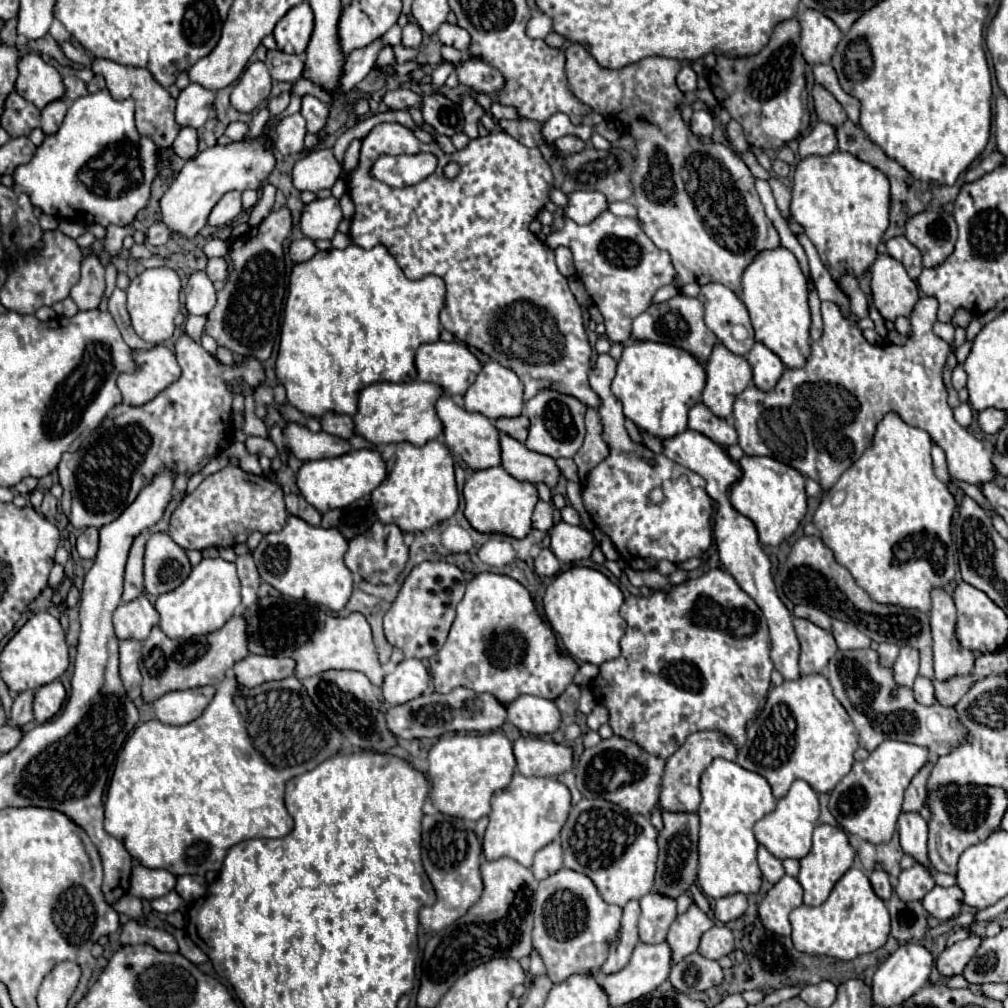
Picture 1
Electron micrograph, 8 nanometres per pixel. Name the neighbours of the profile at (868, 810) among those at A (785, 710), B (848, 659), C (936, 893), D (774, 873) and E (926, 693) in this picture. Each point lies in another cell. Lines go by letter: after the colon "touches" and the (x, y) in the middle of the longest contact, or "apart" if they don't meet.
A: touches (842, 777)
B: touches (906, 742)
C: apart
D: apart
E: apart

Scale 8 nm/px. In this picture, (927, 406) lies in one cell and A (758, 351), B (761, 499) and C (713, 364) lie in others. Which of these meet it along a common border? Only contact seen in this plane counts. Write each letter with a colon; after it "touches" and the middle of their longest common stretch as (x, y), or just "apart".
A: touches (770, 389)
B: touches (779, 461)
C: touches (735, 400)

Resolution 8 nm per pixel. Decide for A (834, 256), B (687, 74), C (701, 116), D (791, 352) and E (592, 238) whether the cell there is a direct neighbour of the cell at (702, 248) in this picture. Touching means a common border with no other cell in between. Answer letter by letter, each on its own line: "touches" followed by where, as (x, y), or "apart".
A: apart
B: touches (675, 80)
C: touches (698, 137)
D: touches (750, 263)
E: touches (657, 247)

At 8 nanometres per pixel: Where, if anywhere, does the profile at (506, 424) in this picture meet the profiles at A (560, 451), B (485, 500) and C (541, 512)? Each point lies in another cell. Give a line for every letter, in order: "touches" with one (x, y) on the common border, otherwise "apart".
A: touches (528, 427)
B: apart
C: apart

